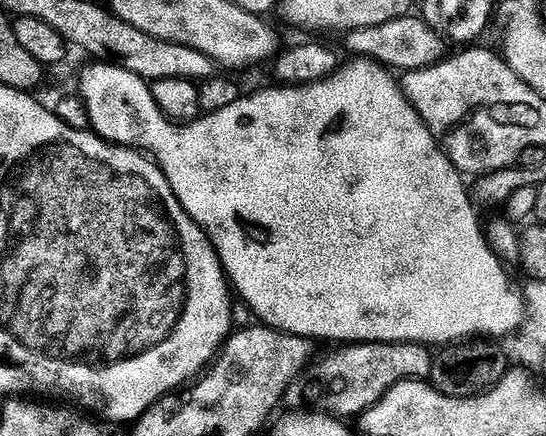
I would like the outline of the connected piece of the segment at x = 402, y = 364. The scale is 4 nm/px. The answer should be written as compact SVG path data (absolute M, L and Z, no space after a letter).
M357 343L342 349L345 350L327 358L322 365L314 364L307 373L321 400L320 408L341 419L356 418L364 413L401 381L424 382L433 365L435 369L435 357L433 361L429 354L432 352L420 343Z

